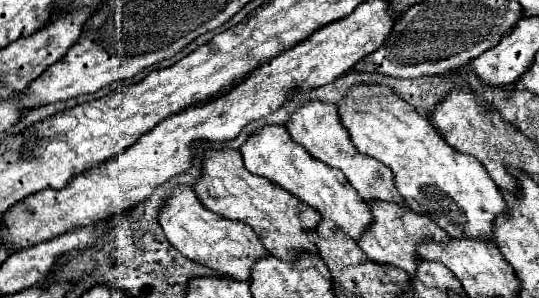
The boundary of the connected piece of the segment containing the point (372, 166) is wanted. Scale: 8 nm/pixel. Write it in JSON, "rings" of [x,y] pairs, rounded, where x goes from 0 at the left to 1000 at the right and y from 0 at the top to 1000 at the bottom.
{"rings":[[[568,336],[538,389],[538,403],[531,409],[531,436],[538,443],[542,470],[553,477],[557,490],[564,490],[583,530],[597,537],[601,550],[609,550],[616,564],[635,570],[638,591],[660,631],[660,644],[668,651],[672,671],[724,671],[724,678],[750,685],[750,671],[742,664],[742,651],[731,631],[731,591],[727,591],[724,564],[712,557],[712,550],[701,550],[686,523],[675,523],[675,517],[660,510],[657,483],[649,477],[649,456],[646,456],[642,430],[631,416],[623,349],[597,342],[597,336]]]}

